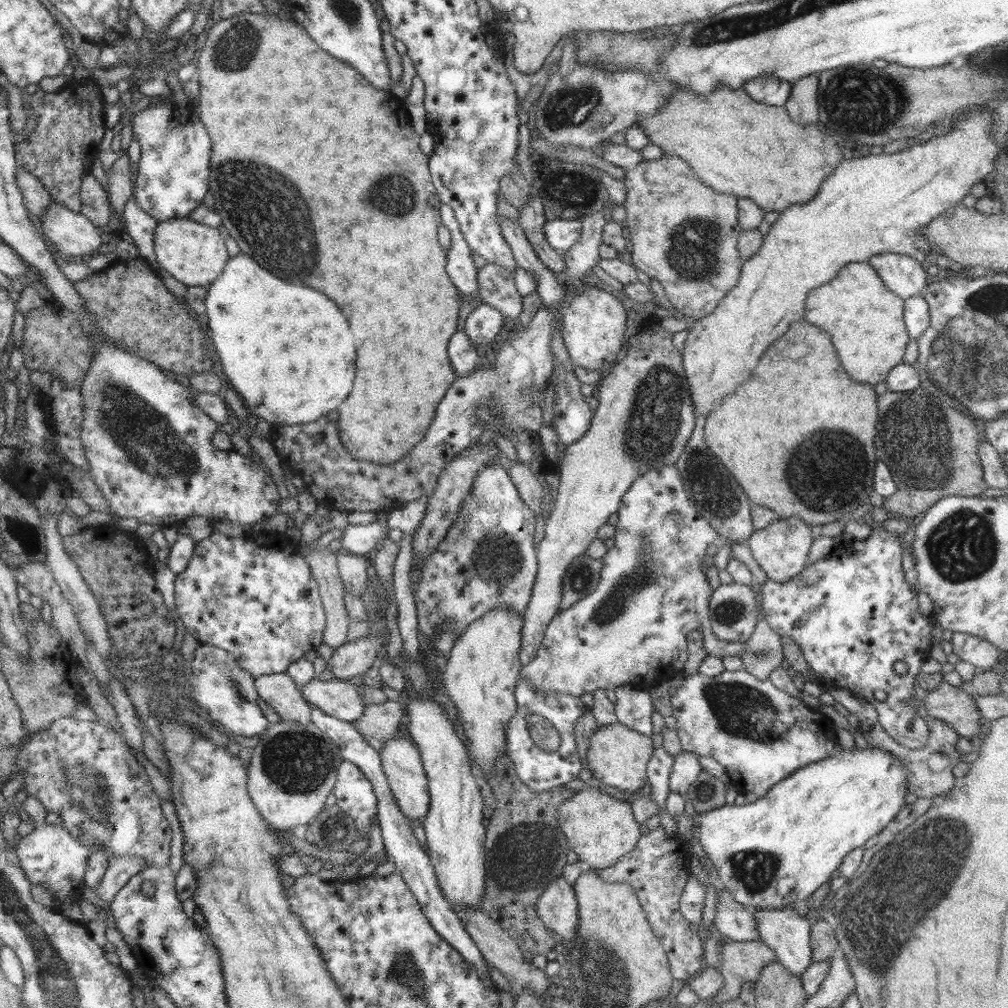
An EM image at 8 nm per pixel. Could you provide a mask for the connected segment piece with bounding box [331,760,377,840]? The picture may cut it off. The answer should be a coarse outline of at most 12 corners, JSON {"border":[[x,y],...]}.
{"border":[[343,760],[332,789],[360,840],[376,820],[377,796],[358,765]]}

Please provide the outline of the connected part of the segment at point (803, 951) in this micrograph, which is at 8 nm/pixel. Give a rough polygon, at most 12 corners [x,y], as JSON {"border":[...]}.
{"border":[[793,903],[750,909],[759,939],[801,978],[812,924]]}

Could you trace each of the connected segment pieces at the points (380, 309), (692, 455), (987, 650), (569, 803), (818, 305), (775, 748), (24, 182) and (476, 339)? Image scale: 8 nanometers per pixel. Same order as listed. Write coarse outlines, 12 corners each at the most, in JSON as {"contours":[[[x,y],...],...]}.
{"contours":[[[295,20],[198,59],[209,192],[350,320],[338,408],[399,461],[461,295],[403,99]],[[705,415],[680,454],[684,490],[720,536],[746,543],[752,502],[704,444]],[[962,632],[951,640],[960,661],[984,671],[999,666],[999,648]],[[597,787],[565,800],[557,821],[592,869],[641,837],[630,803]],[[868,262],[807,293],[854,380],[874,386],[911,339],[904,299]],[[740,670],[671,697],[686,752],[764,796],[838,748],[819,709]],[[16,172],[26,210],[44,216],[52,198],[30,172]],[[489,304],[478,305],[464,329],[476,346],[492,342],[504,315]]]}

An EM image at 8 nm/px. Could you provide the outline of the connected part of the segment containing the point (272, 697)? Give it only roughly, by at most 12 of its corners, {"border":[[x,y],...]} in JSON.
{"border":[[286,673],[259,676],[259,697],[282,721],[310,723],[311,706]]}

